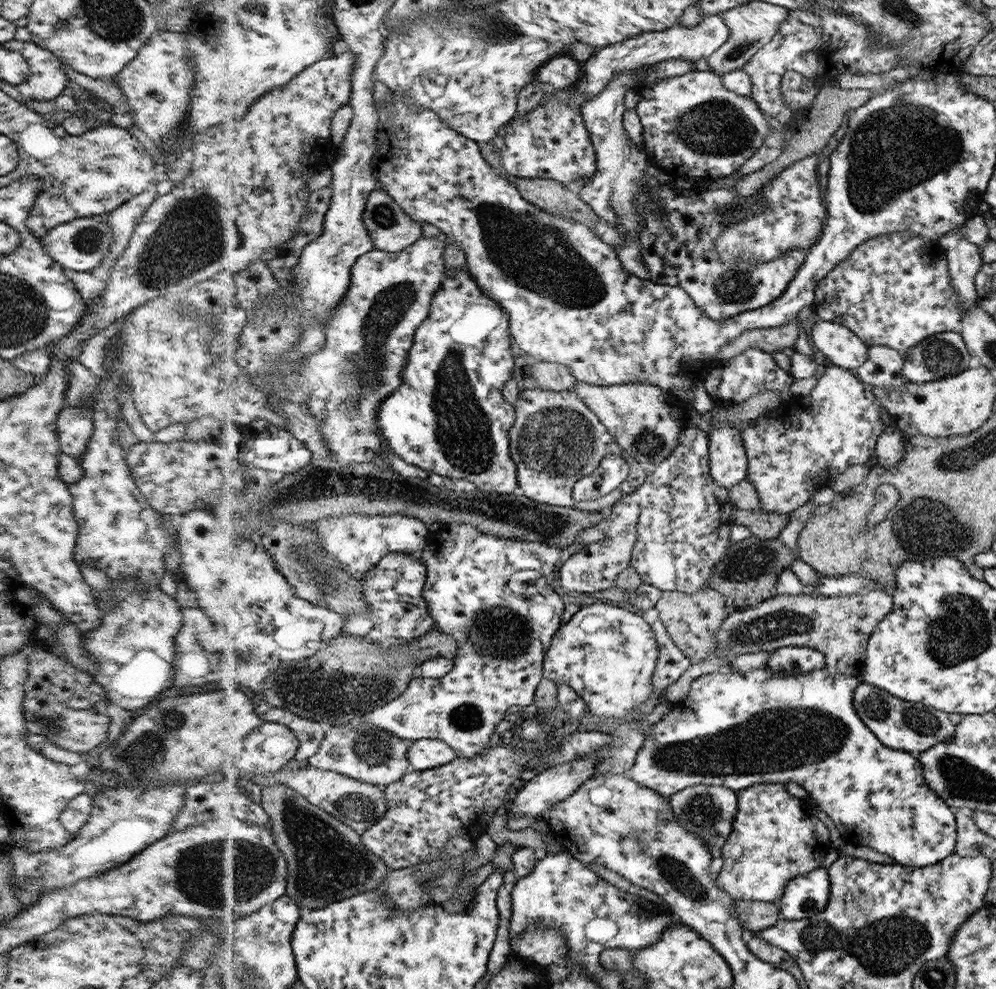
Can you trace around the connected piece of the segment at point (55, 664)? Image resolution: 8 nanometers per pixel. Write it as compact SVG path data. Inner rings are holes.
M40 643L28 657L24 683L23 711L28 733L47 736L52 744L86 756L108 738L111 719L106 713L106 691L86 671L76 668L64 657L46 650Z

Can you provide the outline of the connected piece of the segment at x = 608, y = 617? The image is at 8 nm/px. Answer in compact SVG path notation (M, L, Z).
M598 602L598 604L582 604L579 611L576 611L568 622L564 623L564 626L555 633L552 646L547 650L546 660L543 661L543 678L549 679L557 686L565 684L574 689L574 692L580 696L580 698L587 704L587 712L591 714L591 718L604 719L606 721L620 722L629 720L632 716L632 712L636 712L636 708L650 700L652 698L652 673L656 668L656 661L658 660L660 642L653 630L652 626L648 622L644 621L641 617L641 613L630 612L620 606L610 606L610 602Z

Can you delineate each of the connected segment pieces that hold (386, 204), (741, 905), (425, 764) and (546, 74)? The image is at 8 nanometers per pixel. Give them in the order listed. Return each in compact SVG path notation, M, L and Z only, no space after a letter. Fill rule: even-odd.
M376 189L367 204L364 222L378 250L401 253L424 236L424 225L416 222L386 190Z
M739 900L736 918L740 926L753 933L760 933L778 922L780 914L778 902L762 902L758 900Z
M427 738L415 741L410 758L413 770L430 770L444 766L459 757L457 750L445 740Z
M570 54L555 56L540 65L535 72L538 82L548 82L554 88L566 89L578 79L581 79L581 63L574 60Z

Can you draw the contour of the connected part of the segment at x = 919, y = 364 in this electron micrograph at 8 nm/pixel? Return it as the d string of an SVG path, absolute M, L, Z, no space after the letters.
M958 330L924 338L916 347L902 352L902 356L904 356L904 367L902 367L901 374L908 382L913 384L952 378L964 373L974 364L971 353L967 351L963 336Z

